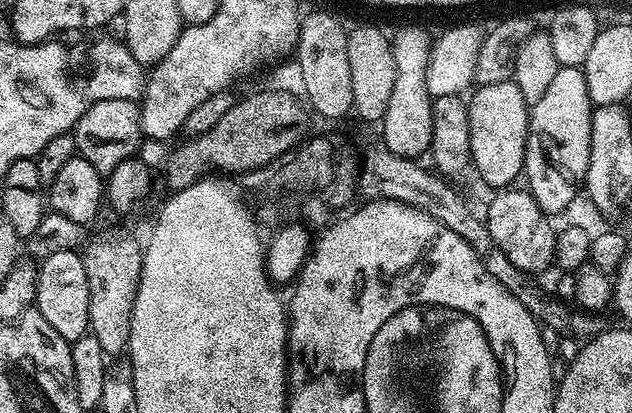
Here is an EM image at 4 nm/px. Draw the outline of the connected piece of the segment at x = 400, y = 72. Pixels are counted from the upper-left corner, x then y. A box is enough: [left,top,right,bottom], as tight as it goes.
[380,27,434,160]

